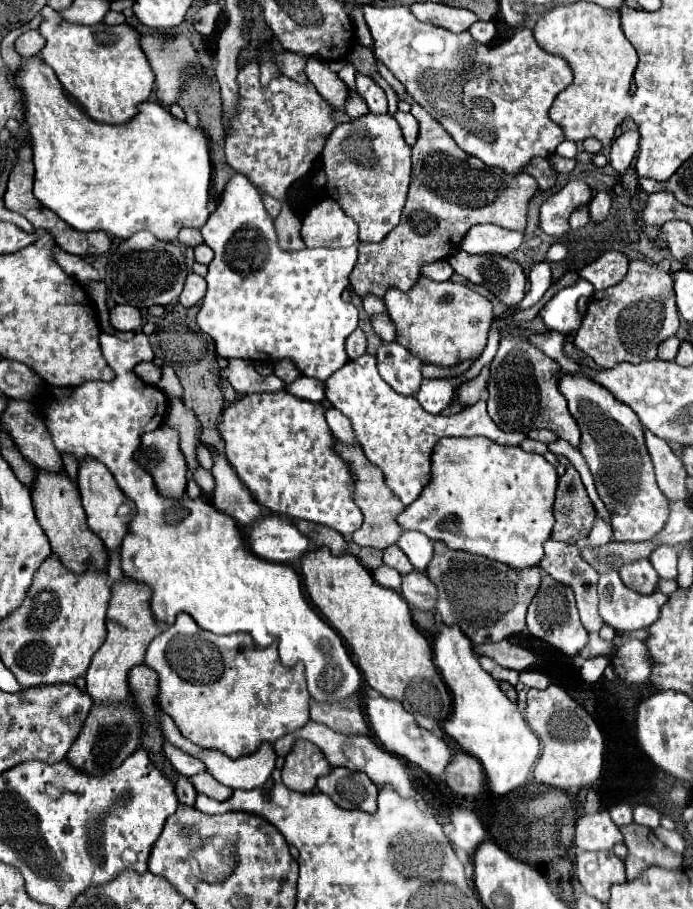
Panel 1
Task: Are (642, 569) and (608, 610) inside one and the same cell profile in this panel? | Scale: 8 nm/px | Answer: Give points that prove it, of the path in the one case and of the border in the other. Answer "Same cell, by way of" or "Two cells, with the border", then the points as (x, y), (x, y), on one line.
Two cells, with the border (618, 571), (625, 586), (632, 588), (635, 592), (647, 595), (652, 594), (656, 589)

